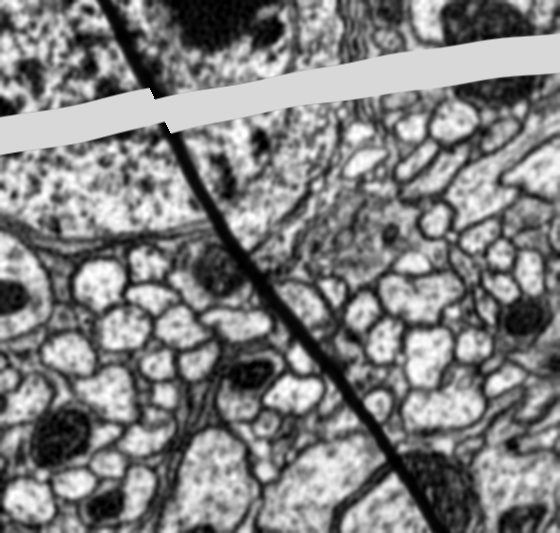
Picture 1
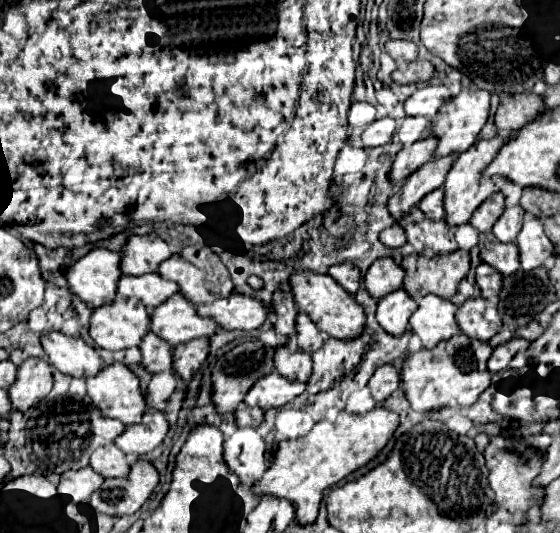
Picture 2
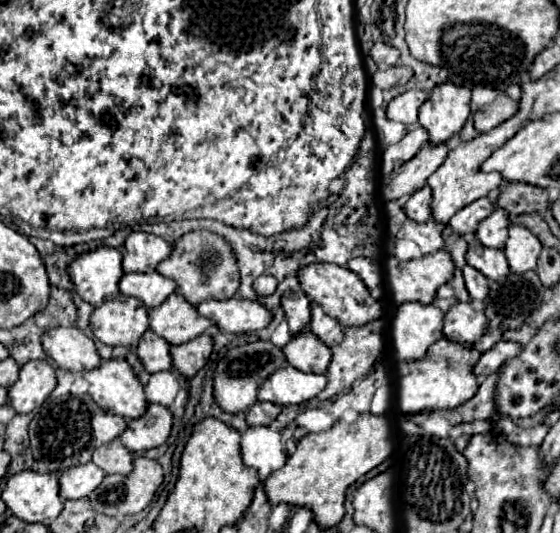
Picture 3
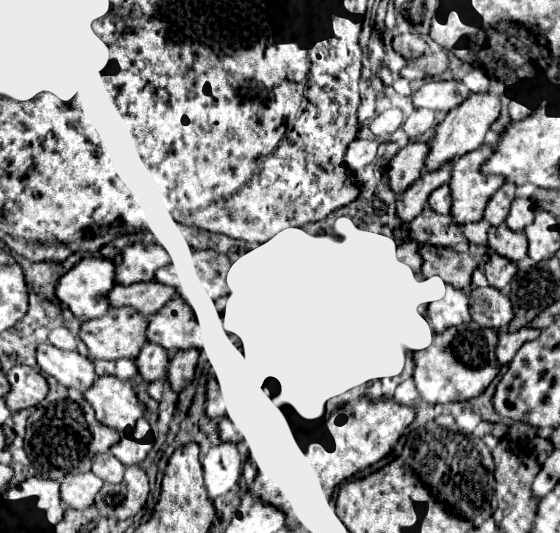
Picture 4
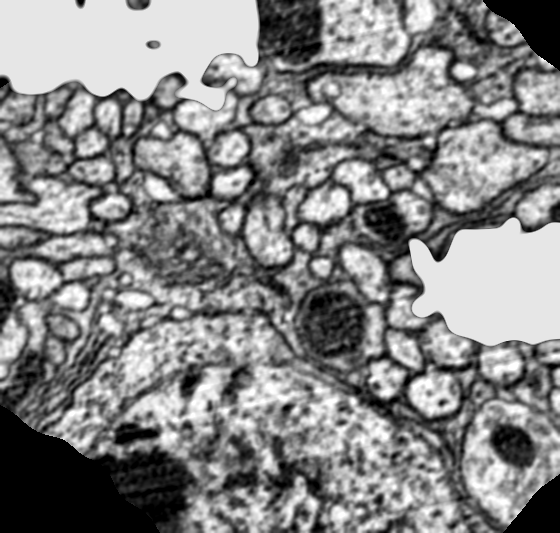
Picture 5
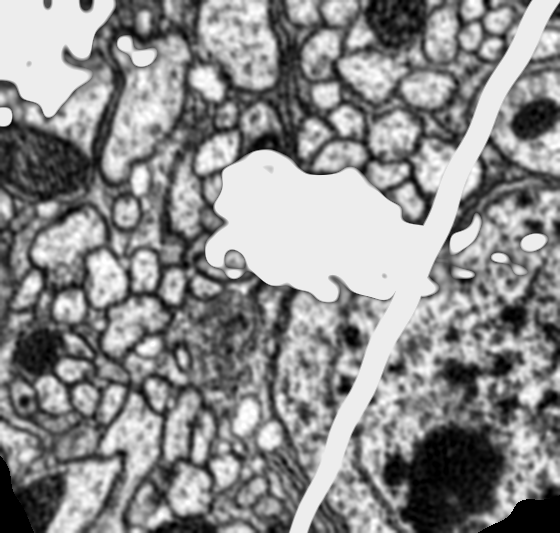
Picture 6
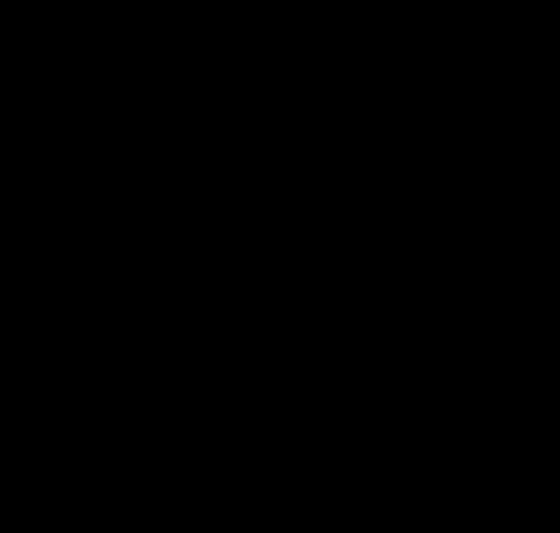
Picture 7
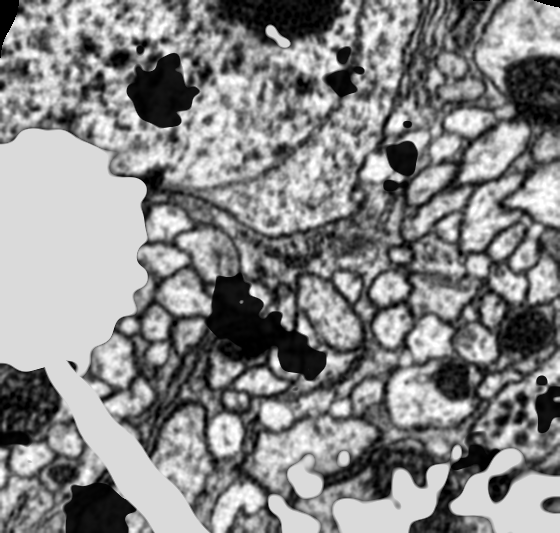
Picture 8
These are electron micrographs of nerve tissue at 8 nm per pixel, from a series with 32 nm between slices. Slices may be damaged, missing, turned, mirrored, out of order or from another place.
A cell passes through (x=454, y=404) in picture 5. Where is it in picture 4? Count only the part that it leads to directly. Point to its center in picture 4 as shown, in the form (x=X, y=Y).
(x=84, y=289)

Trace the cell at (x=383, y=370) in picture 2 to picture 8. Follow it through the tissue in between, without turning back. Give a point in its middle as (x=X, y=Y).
(x=371, y=391)

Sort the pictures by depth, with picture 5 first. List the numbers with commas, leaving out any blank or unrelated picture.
5, 1, 6, 3, 2, 8, 4

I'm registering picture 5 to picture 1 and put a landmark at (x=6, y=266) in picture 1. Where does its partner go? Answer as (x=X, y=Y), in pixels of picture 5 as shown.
(x=489, y=463)

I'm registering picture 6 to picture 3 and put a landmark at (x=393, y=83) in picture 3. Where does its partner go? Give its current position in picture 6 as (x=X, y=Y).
(x=247, y=488)

